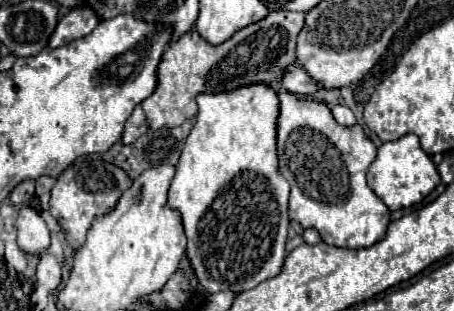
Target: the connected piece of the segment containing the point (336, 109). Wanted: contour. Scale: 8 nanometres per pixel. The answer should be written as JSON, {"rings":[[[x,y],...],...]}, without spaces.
{"rings":[[[342,104],[332,106],[332,114],[334,114],[334,118],[336,118],[340,124],[344,124],[344,126],[356,124],[356,116],[354,116],[354,112],[352,112],[348,106],[342,106]]]}

